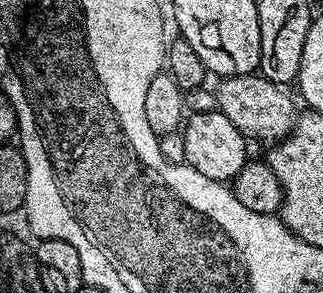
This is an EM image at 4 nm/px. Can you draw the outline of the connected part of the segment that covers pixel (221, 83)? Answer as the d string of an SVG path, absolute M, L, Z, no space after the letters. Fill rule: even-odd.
M259 73L239 74L229 78L220 78L214 86L216 109L242 132L245 139L275 144L283 140L292 131L292 123L298 117L298 109L285 87L261 78Z

